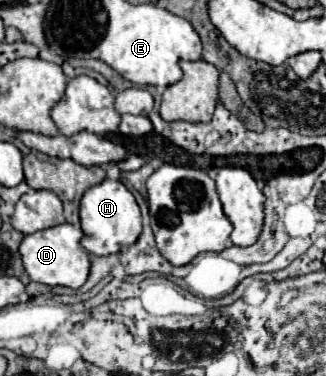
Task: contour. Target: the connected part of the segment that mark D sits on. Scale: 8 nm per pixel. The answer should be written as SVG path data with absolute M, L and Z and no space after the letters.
M60 224L52 226L34 234L28 234L20 242L20 256L24 270L34 282L48 284L48 286L68 286L68 288L80 288L90 272L90 262L88 262L88 252L80 244L82 240L82 230L72 226L72 224Z

